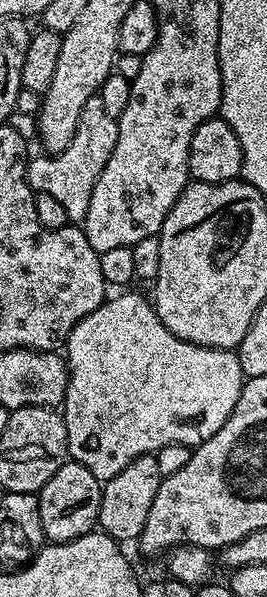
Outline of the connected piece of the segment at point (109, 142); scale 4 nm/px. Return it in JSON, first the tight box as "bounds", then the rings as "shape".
{"bounds":[27,95,117,223],"shape":[[[99,95],[89,97],[87,103],[83,103],[83,115],[79,115],[79,127],[71,143],[58,153],[28,158],[27,176],[34,194],[54,196],[62,204],[63,211],[67,211],[70,223],[84,222],[87,207],[91,207],[91,191],[95,191],[95,183],[99,183],[99,175],[103,175],[103,167],[107,167],[111,151],[115,151],[116,138],[117,118],[107,115]]]}

